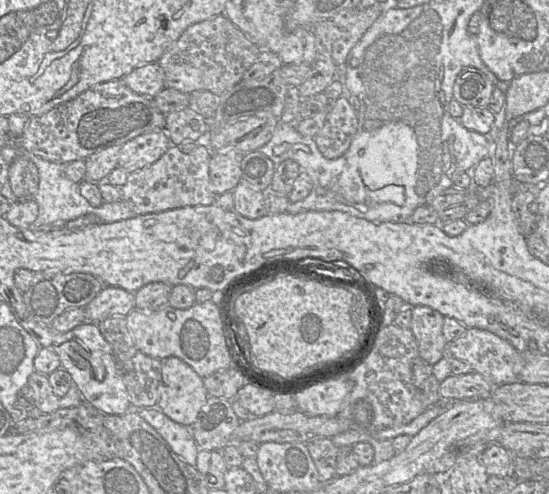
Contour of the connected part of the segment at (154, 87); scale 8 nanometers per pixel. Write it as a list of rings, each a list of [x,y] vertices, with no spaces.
[[[157,62],[138,66],[121,80],[137,94],[152,98],[165,88],[164,72]]]

